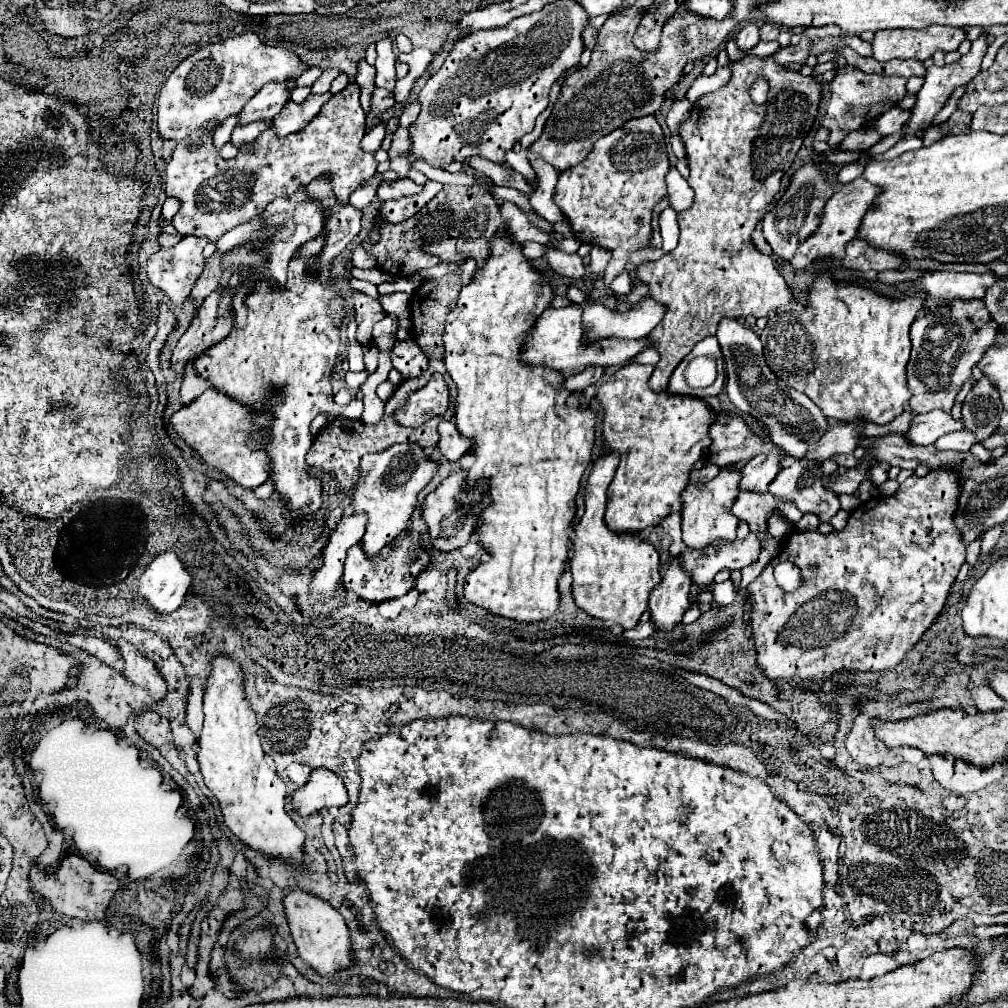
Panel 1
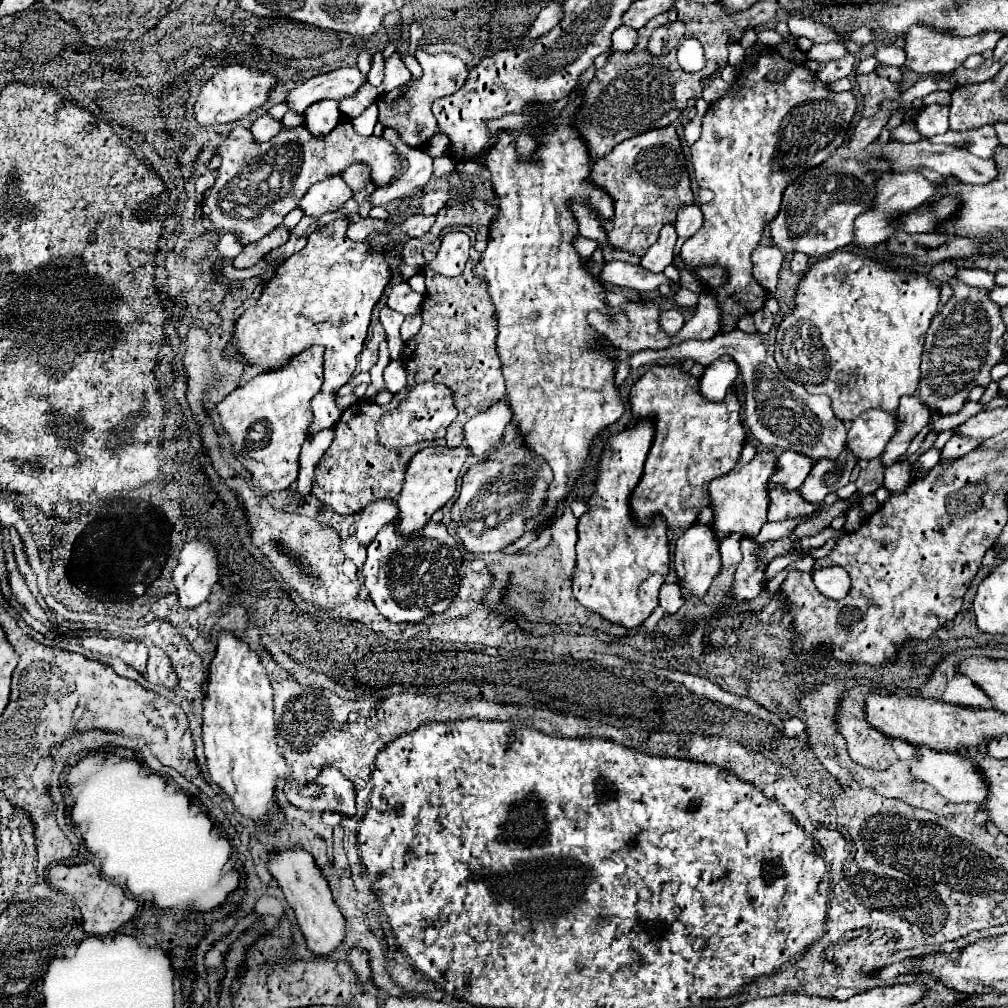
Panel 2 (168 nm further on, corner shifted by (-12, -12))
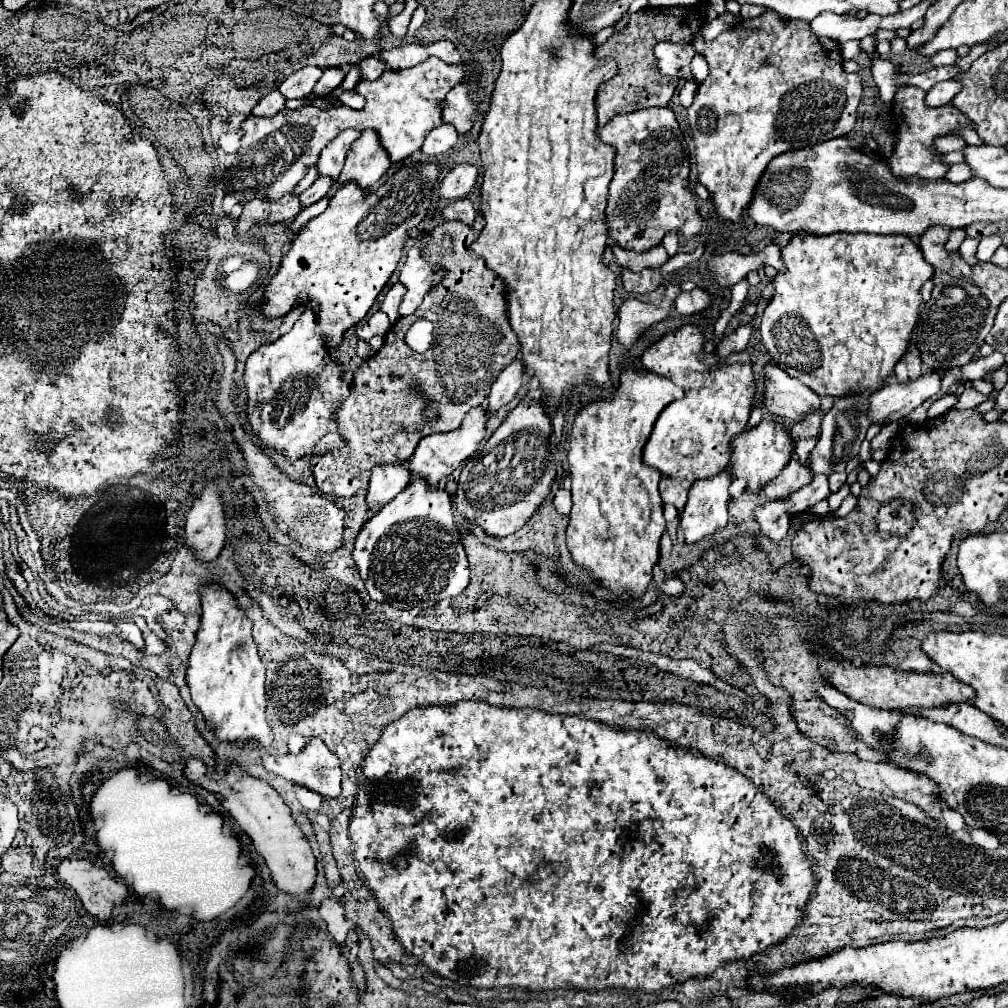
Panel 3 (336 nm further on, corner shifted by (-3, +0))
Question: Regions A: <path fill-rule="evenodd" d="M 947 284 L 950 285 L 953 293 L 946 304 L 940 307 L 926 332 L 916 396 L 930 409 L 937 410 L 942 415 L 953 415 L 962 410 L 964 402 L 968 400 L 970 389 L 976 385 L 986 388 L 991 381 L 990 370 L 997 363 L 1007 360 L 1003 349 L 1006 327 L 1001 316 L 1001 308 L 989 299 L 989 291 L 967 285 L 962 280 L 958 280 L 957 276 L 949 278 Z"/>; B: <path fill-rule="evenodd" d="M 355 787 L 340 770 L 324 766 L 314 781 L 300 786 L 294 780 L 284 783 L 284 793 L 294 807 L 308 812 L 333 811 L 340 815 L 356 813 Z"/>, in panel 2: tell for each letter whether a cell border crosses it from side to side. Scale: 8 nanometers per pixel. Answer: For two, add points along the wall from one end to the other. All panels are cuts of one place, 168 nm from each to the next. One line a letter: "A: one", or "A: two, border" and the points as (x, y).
A: one
B: one

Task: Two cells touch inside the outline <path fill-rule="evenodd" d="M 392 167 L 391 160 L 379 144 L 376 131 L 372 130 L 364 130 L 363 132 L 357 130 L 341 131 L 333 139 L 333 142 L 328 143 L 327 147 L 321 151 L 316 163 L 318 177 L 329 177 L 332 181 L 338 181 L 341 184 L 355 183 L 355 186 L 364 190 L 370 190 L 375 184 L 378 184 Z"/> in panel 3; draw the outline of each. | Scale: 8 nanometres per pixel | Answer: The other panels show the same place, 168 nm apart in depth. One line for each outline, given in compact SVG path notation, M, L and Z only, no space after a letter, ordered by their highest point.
M346 130L336 135L332 143L328 143L327 147L320 153L316 163L318 177L329 177L336 182L342 175L346 153L353 141L360 136L360 131Z
M364 130L351 143L338 182L351 182L361 189L370 190L392 167L391 160L379 144L376 131Z

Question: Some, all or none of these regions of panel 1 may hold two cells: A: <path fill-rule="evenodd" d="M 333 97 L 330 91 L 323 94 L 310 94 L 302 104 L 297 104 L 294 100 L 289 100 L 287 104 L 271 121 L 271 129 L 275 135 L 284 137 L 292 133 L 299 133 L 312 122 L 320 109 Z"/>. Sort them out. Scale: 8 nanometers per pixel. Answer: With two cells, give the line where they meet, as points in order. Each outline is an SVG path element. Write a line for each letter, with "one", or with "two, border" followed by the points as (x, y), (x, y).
A: one

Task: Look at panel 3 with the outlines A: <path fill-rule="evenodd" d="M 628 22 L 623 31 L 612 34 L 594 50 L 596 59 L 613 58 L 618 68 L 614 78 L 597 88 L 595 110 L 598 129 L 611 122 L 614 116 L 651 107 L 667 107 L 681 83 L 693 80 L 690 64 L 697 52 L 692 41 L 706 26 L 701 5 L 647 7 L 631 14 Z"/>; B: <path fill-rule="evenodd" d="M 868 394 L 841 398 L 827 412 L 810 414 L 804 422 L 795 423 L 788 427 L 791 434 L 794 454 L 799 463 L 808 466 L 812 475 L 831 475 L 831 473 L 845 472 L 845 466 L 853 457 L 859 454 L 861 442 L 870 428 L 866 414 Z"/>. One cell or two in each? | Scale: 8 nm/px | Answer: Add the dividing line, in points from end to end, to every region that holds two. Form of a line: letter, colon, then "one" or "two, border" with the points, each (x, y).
A: two, border (691, 46), (658, 41), (653, 48), (658, 70), (681, 82)
B: two, border (823, 413), (816, 442), (807, 455), (807, 465)

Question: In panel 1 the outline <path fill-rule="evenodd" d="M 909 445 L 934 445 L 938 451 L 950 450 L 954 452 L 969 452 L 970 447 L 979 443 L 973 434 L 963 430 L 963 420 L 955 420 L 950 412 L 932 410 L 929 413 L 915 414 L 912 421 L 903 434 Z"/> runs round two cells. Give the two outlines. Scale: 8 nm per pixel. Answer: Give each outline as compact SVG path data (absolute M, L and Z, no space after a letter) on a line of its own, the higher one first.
M932 410L929 413L915 414L903 434L909 445L933 445L939 437L963 430L963 420L955 420L950 412Z
M961 430L939 437L933 445L938 451L945 451L947 449L954 452L969 452L970 447L976 443L979 443L979 441L973 434L966 430Z

